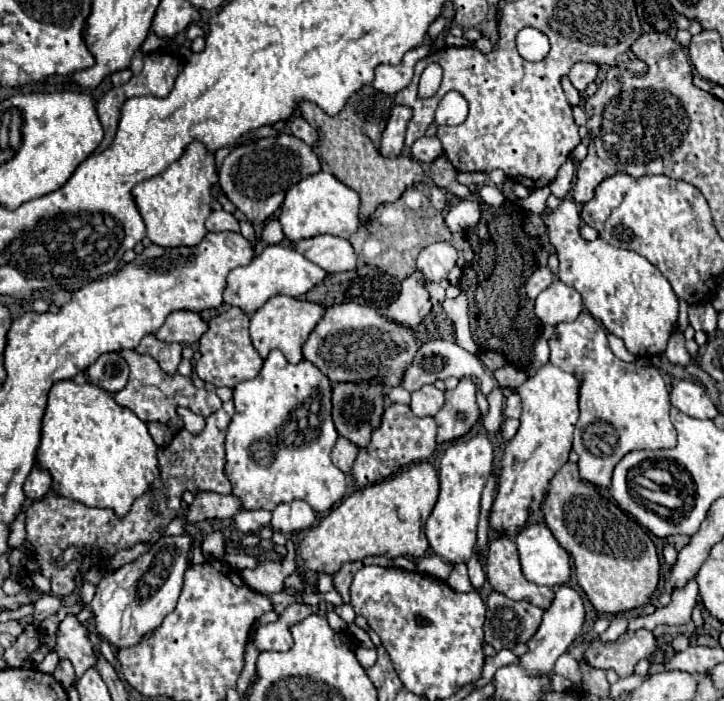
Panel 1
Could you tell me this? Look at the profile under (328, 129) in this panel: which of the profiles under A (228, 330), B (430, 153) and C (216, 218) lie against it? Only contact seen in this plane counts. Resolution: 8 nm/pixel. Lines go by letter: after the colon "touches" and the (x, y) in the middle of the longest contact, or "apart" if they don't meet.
A: apart
B: touches (416, 159)
C: apart

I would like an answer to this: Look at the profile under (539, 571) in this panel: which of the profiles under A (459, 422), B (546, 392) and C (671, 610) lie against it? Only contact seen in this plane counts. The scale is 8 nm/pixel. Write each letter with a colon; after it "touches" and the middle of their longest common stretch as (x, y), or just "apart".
A: apart
B: touches (520, 529)
C: apart

